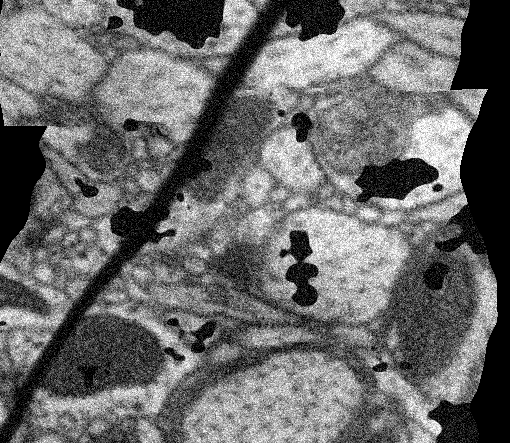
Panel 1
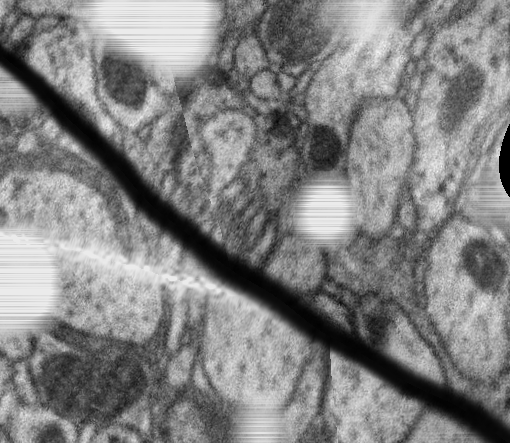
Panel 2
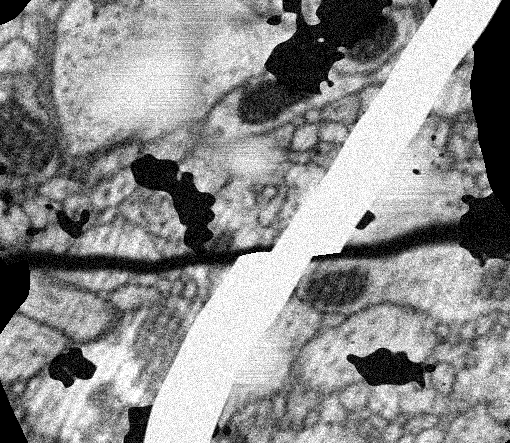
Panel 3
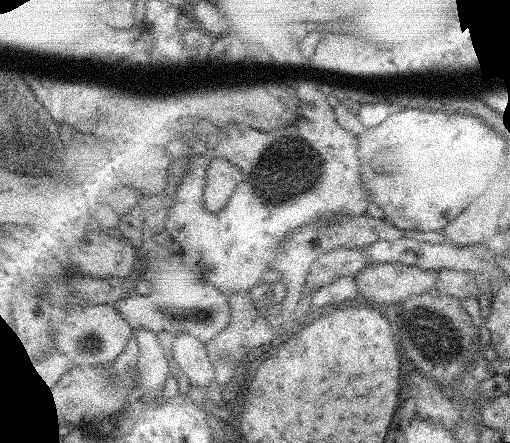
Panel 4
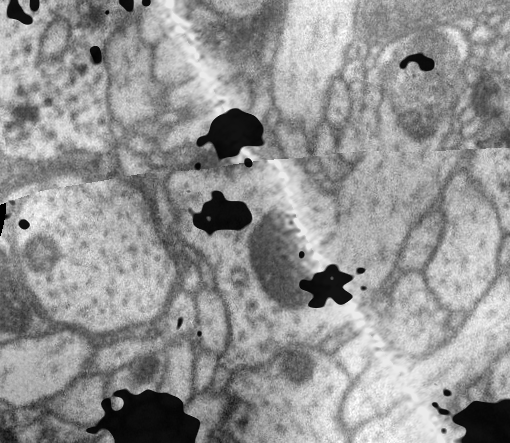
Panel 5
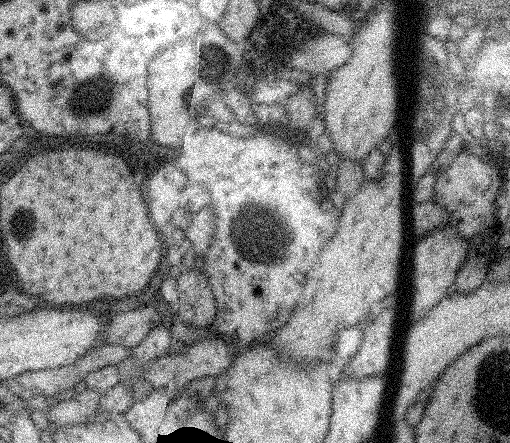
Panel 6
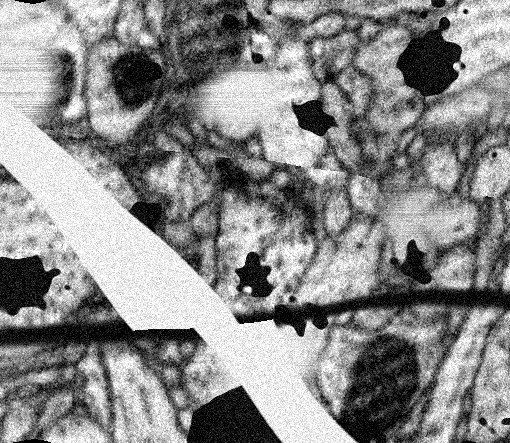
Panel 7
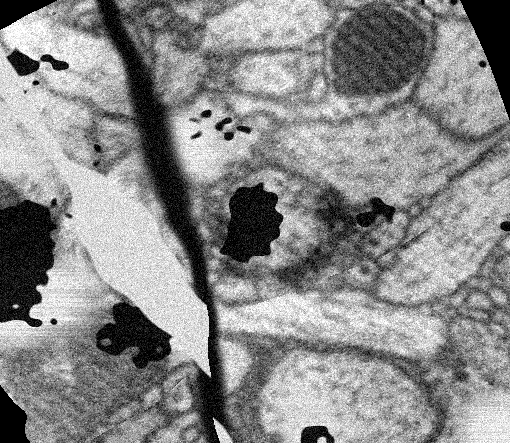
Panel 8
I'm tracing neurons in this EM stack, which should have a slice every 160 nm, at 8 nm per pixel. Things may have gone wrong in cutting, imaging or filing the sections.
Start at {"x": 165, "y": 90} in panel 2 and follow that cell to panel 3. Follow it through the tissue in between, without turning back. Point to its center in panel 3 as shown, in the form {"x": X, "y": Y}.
{"x": 422, "y": 141}

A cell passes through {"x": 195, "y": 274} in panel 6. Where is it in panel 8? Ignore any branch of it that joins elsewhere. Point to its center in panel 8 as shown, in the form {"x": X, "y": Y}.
{"x": 385, "y": 237}

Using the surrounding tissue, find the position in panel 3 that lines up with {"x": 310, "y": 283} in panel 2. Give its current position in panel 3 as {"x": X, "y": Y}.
{"x": 276, "y": 327}

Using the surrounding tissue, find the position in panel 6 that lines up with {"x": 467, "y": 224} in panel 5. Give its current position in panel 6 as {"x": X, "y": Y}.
{"x": 426, "y": 231}

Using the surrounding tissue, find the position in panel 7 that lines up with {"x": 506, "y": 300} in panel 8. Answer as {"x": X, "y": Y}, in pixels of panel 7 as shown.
{"x": 55, "y": 390}

